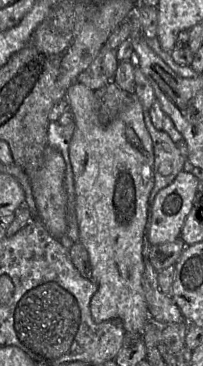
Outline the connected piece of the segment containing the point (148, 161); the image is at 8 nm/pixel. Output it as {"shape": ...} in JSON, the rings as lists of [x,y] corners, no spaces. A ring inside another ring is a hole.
{"shape":[[[75,82],[72,84],[65,95],[65,99],[69,104],[74,115],[75,130],[69,145],[69,158],[72,166],[74,177],[75,191],[75,208],[78,222],[79,238],[81,243],[87,250],[91,264],[91,279],[98,285],[96,293],[90,301],[90,312],[92,319],[96,323],[105,322],[111,319],[119,318],[123,322],[126,333],[137,333],[143,335],[146,324],[150,321],[150,315],[147,308],[147,303],[142,287],[142,277],[144,272],[143,261],[143,235],[147,220],[147,203],[150,192],[154,185],[154,153],[153,144],[149,132],[144,123],[143,107],[140,101],[136,98],[120,112],[110,123],[103,124],[99,118],[99,102],[96,98],[95,91],[85,85]]]}

